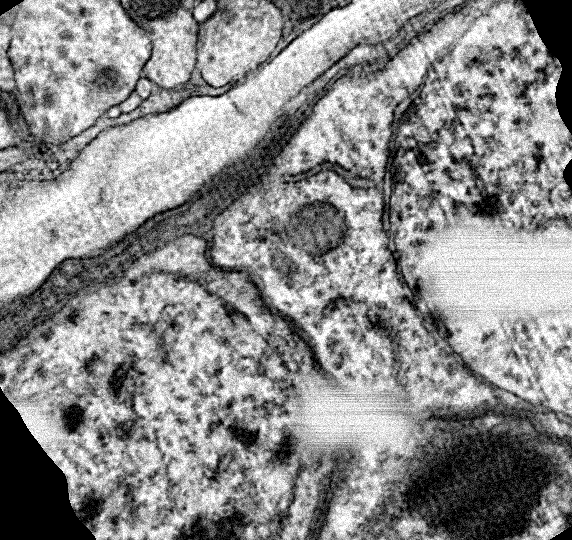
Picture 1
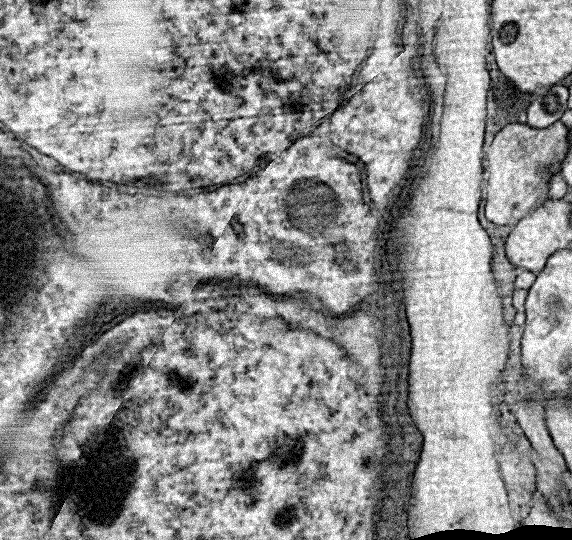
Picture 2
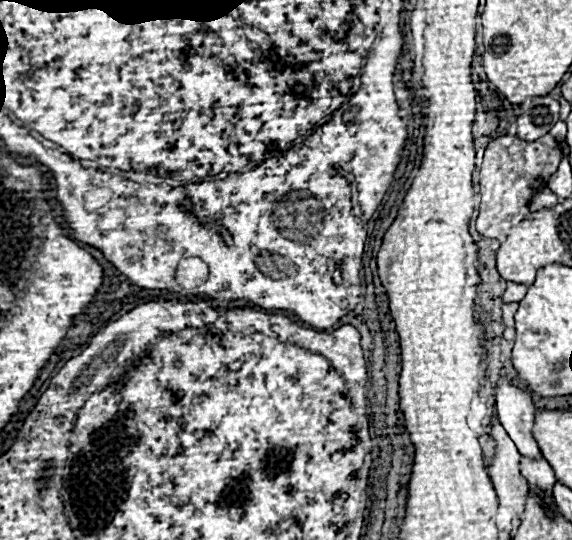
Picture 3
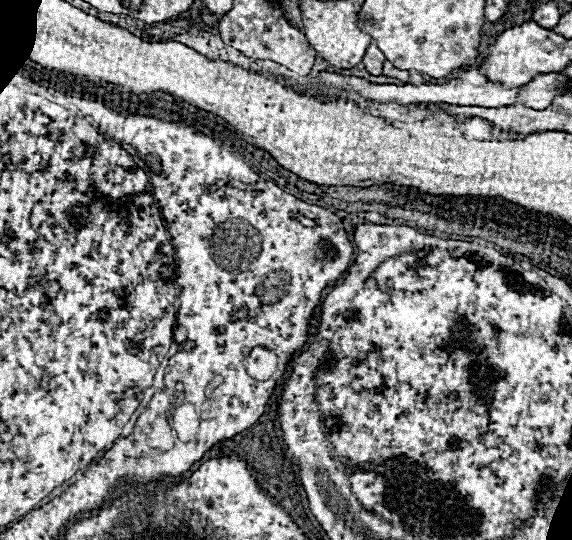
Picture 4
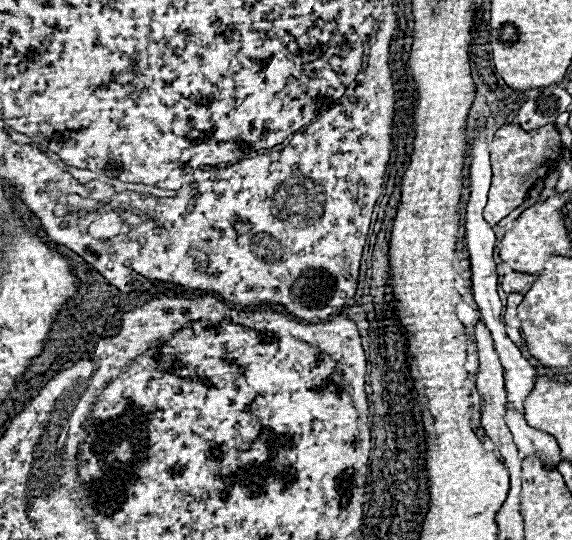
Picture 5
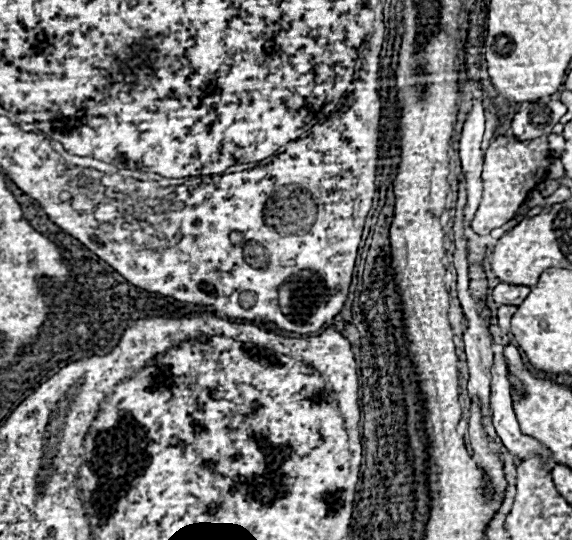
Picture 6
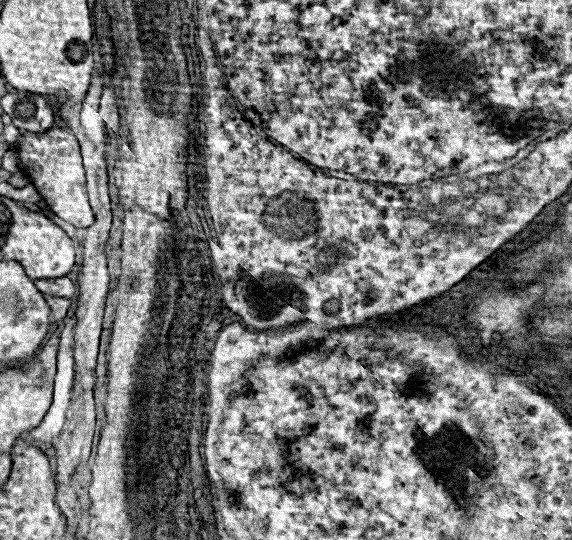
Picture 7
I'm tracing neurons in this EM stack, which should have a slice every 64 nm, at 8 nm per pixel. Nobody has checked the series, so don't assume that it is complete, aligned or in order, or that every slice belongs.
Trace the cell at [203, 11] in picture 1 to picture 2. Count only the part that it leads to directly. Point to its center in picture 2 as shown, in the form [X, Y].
[557, 189]

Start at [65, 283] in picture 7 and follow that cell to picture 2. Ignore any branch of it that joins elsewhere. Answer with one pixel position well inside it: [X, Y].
[525, 281]

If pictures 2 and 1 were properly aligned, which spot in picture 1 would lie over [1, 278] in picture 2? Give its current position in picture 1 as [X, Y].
[437, 501]

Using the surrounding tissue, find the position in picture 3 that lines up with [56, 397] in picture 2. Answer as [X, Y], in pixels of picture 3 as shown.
[65, 385]

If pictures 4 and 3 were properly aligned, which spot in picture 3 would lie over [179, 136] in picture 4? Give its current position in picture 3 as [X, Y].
[384, 129]

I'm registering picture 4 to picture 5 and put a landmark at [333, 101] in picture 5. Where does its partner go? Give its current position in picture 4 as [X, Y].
[147, 185]

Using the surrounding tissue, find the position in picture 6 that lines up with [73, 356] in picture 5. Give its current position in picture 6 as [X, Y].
[79, 345]

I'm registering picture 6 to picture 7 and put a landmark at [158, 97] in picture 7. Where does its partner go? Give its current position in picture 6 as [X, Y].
[420, 90]

